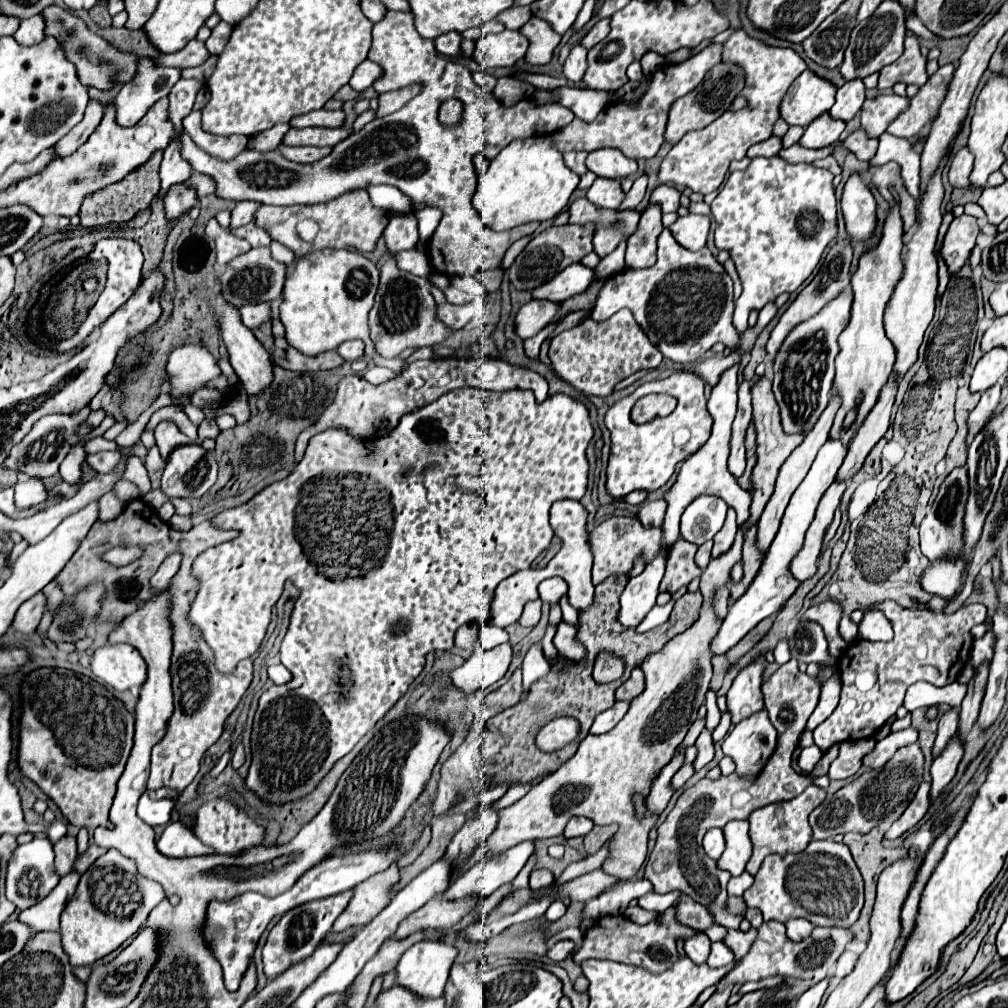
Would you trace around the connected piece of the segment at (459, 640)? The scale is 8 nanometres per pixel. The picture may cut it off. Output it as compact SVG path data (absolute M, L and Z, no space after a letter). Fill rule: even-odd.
M465 624L461 626L456 634L454 644L457 647L469 647L469 642L476 642L477 640L477 624ZM475 626L475 627L472 627Z

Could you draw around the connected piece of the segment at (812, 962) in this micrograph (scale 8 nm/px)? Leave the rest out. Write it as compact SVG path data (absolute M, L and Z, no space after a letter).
M782 922L762 924L752 950L740 960L740 964L728 974L728 978L722 978L716 984L716 988L720 990L720 986L724 986L724 982L744 984L750 980L762 980L762 978L776 976L776 974L796 976L796 978L804 978L810 984L818 984L820 980L824 980L826 976L830 976L834 972L838 956L844 952L846 944L852 940L854 940L854 932L850 928L836 928L836 926L834 928L820 928L820 926L816 926L806 940L792 942L786 936L786 928Z

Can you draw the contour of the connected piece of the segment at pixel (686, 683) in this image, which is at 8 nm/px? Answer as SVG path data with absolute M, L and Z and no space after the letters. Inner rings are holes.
M738 530L738 534L736 534L736 542L734 542L734 546L726 552L726 554L722 554L720 558L716 558L716 560L712 560L710 564L708 564L708 568L702 572L702 576L700 576L700 592L704 594L704 604L702 604L702 610L700 610L700 618L698 618L698 622L694 624L694 626L690 626L684 634L680 634L680 636L676 636L676 638L672 638L672 642L668 642L666 646L664 646L664 650L660 650L658 654L654 654L652 658L648 658L648 660L644 660L644 666L642 666L642 670L644 670L644 676L646 676L646 688L644 688L644 692L640 694L640 696L636 696L632 702L630 702L630 710L626 712L626 716L618 722L618 726L616 728L612 728L610 732L606 732L606 734L600 734L600 736L592 736L592 734L588 734L582 742L580 742L580 748L578 748L578 752L568 760L568 762L564 762L554 774L550 774L548 778L544 778L540 784L536 784L532 790L530 790L530 794L526 794L520 802L516 802L514 806L510 806L510 808L504 808L504 810L500 810L500 814L504 814L504 818L500 818L500 826L490 834L490 838L488 838L488 842L486 842L486 852L488 850L492 850L492 852L504 852L504 850L508 850L508 848L512 848L512 846L516 846L516 844L520 844L520 842L524 842L524 840L538 840L538 838L552 838L552 836L560 836L562 832L564 832L564 822L568 822L568 818L572 818L572 816L584 816L584 818L590 818L594 824L598 824L598 826L604 826L604 824L618 824L620 828L618 828L618 832L612 836L612 844L610 844L610 848L608 848L608 858L604 860L604 864L602 864L602 870L606 872L606 874L614 874L614 876L618 876L618 878L622 878L622 880L632 880L636 874L638 874L638 870L640 870L640 866L644 864L644 860L646 860L646 842L648 842L648 832L650 832L650 828L656 824L656 820L658 820L658 814L652 814L650 810L648 810L648 806L646 806L646 798L648 798L648 794L650 794L650 788L652 788L652 780L660 774L660 770L672 760L672 754L674 754L674 750L680 746L680 742L684 740L684 736L686 736L686 732L688 732L688 728L692 726L692 722L696 720L696 714L698 714L698 708L700 708L700 704L704 702L704 696L706 696L706 692L708 692L708 684L710 684L710 678L712 678L712 664L710 664L710 650L708 650L708 640L712 640L714 636L716 636L716 630L720 628L720 620L716 620L716 616L714 616L714 610L712 610L712 596L714 596L714 590L718 588L718 586L726 586L726 580L728 580L728 576L730 576L730 570L732 570L732 566L734 566L734 562L738 562L742 558L742 530ZM636 794L640 794L642 798L644 798L644 806L646 806L646 812L644 812L644 816L642 818L638 818L638 814L636 814L636 806L634 806L634 796Z

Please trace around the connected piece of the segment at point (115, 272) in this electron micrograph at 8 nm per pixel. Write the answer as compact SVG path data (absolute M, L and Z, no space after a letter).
M108 238L108 240L100 240L94 248L92 254L104 254L106 262L108 262L108 276L106 276L106 284L104 284L104 290L98 298L98 302L92 306L92 310L88 312L88 316L84 318L84 322L80 324L80 328L68 338L68 340L62 340L58 342L58 352L68 352L72 348L78 348L84 344L84 340L90 336L90 332L94 328L98 328L102 322L106 322L106 318L110 318L132 294L134 290L138 288L142 276L140 276L140 270L142 270L142 252L140 248L136 246L136 242L132 240L122 240L122 238Z

